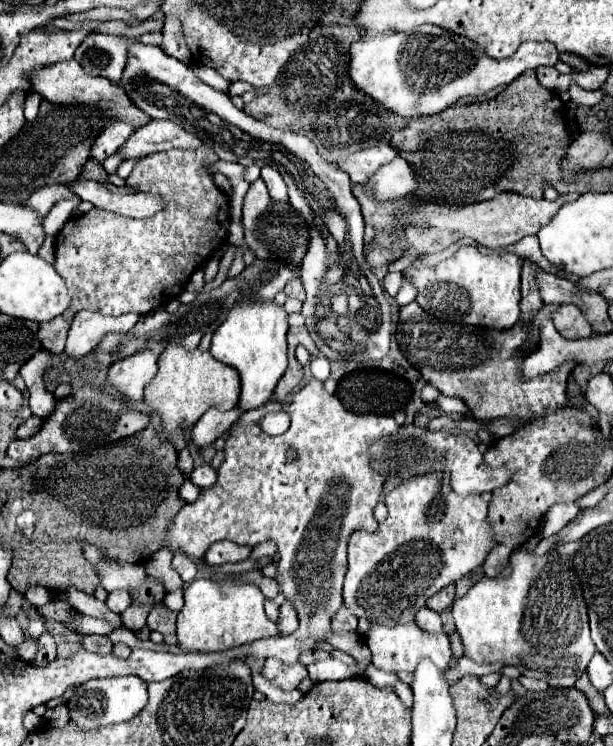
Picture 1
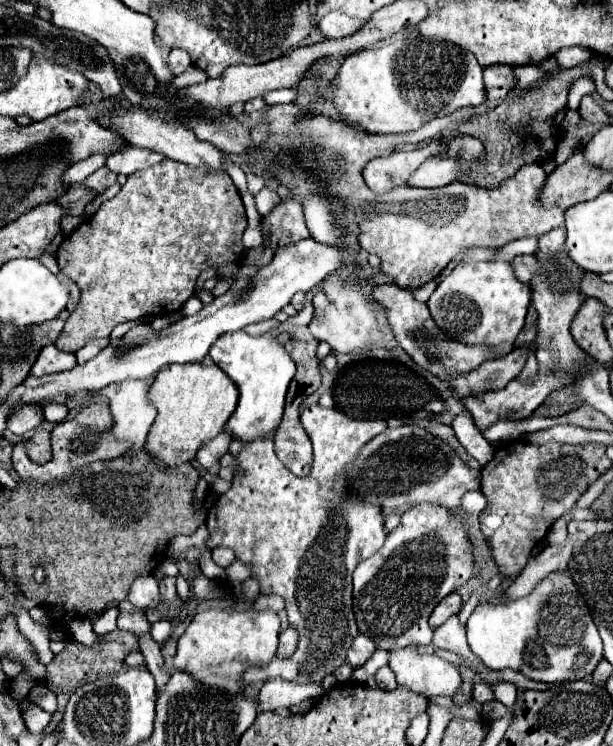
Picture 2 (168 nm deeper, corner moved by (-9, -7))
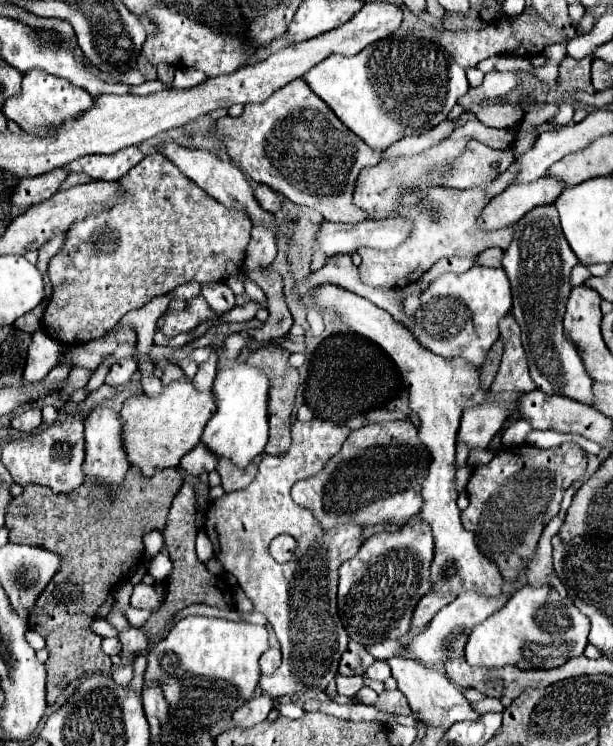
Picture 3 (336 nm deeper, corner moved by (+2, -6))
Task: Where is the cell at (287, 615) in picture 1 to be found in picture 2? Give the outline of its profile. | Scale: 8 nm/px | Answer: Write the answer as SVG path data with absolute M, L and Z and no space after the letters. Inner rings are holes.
M288 627L286 631L280 633L280 645L278 645L278 657L290 657L298 647L298 631L296 627Z

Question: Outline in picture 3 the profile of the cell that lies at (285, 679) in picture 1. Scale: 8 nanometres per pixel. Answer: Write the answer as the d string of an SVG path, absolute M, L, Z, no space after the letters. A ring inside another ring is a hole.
M261 694L257 698L251 698L249 702L245 702L245 706L241 710L233 712L233 724L237 728L251 728L267 718L273 704L275 704L275 700L269 698L269 694Z

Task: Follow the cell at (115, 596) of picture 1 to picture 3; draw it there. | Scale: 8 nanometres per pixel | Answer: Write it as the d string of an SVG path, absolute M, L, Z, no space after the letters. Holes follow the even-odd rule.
M129 628L125 632L119 632L119 640L123 644L121 658L135 658L139 652L147 648L147 638L141 634L139 628Z

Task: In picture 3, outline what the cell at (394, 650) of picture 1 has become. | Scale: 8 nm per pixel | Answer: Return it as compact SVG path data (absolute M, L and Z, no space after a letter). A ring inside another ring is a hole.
M401 656L399 658L389 658L387 664L391 666L391 672L393 672L393 678L399 684L399 690L405 694L405 698L409 700L411 710L417 714L417 718L423 724L447 730L449 726L453 726L459 720L479 720L481 718L481 714L477 714L471 708L471 704L461 694L461 690L455 688L453 682L445 674L441 674L437 670L431 670L431 668L425 668L417 660L401 658Z

